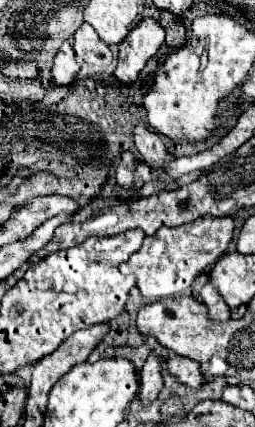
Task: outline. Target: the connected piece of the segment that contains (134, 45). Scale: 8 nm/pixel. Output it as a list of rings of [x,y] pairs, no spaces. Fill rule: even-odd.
[[[143,18],[119,44],[119,64],[115,68],[115,76],[125,84],[135,82],[147,60],[163,44],[165,30],[161,28],[161,24],[155,18]]]

